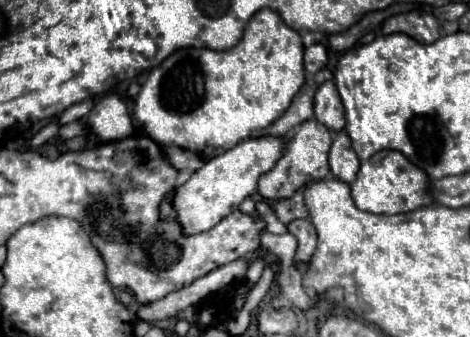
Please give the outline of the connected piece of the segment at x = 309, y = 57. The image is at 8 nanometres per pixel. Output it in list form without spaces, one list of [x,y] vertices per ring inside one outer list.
[[[314,44],[310,48],[306,48],[304,52],[304,66],[306,66],[306,72],[310,74],[316,74],[318,70],[322,70],[326,66],[326,48],[322,44]]]

